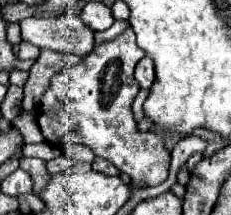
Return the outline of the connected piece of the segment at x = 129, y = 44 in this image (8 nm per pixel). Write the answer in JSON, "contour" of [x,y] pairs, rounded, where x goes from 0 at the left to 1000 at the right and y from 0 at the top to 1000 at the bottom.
{"contour":[[[541,140],[498,186],[411,214],[403,242],[351,298],[290,307],[221,363],[221,400],[186,437],[177,493],[160,512],[160,567],[212,670],[255,679],[255,688],[290,670],[377,670],[411,726],[446,726],[455,744],[481,744],[524,800],[558,809],[576,865],[680,865],[714,847],[723,828],[732,735],[740,735],[732,698],[706,679],[697,642],[671,633],[662,614],[628,614],[628,633],[602,633],[593,567],[567,521],[567,484],[602,428],[602,391],[584,391],[576,326],[602,270],[619,260],[628,242],[593,214],[576,140]]]}

